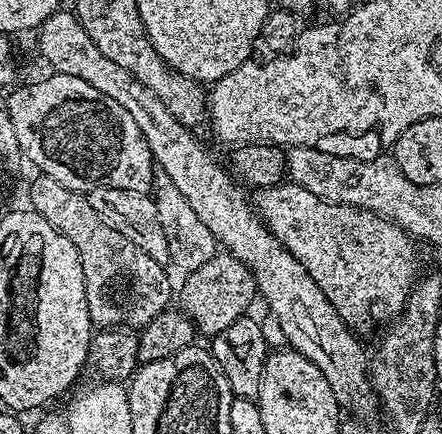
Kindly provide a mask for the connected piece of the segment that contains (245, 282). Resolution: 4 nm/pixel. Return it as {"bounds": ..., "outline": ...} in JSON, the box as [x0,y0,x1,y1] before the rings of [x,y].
{"bounds":[180,251,258,339],"outline":[[[224,251],[214,252],[213,257],[203,263],[203,267],[185,273],[183,279],[180,308],[191,318],[198,334],[206,333],[209,339],[226,327],[231,327],[235,319],[246,316],[250,312],[249,304],[253,297],[255,301],[258,296],[257,280],[253,278],[249,266]]]}

